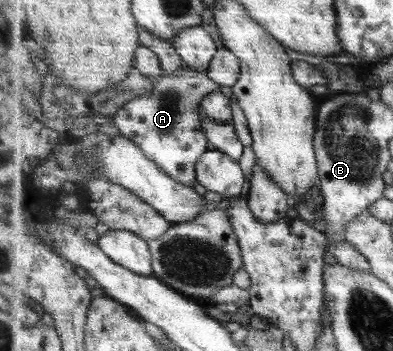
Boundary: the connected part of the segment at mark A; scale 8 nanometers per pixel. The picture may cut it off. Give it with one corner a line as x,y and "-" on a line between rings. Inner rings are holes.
185,68
154,78
152,92
134,98
112,116
122,136
132,139
160,168
178,182
193,187
197,181
196,163
208,152
206,130
201,118
203,100
220,84
207,72

